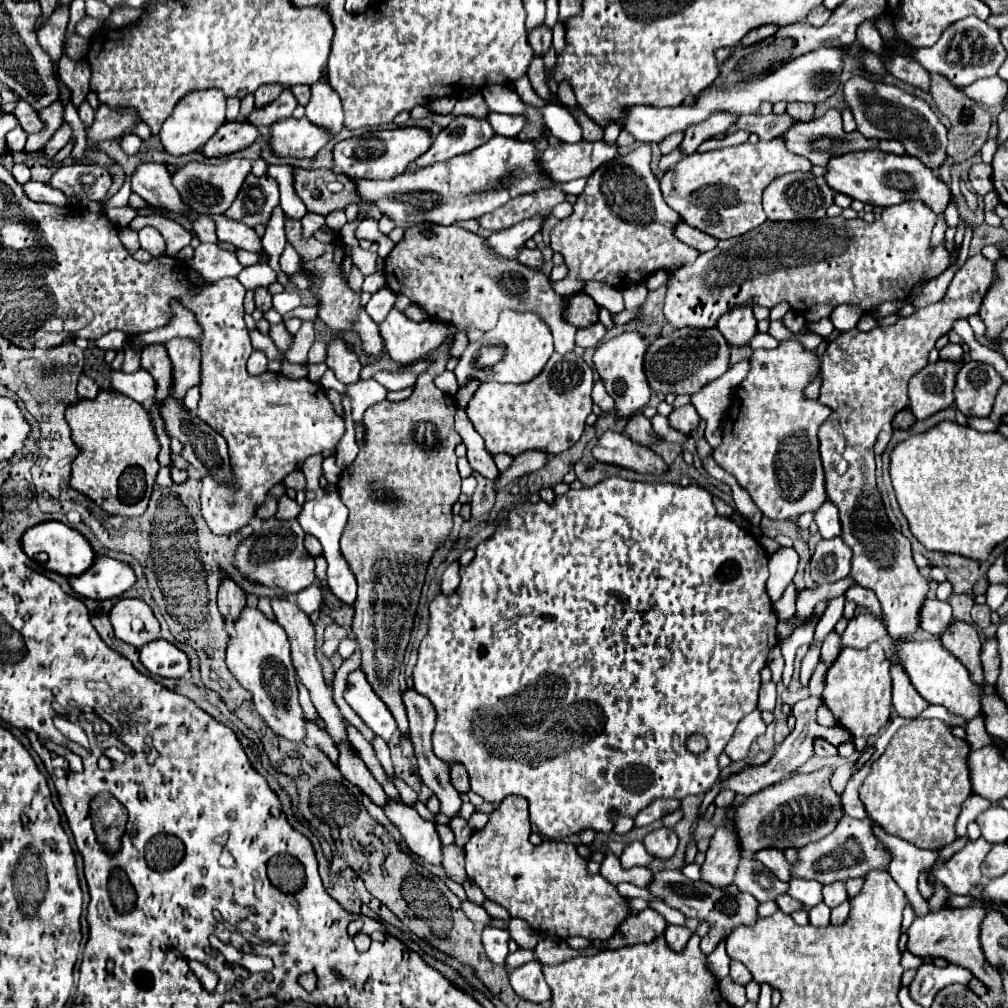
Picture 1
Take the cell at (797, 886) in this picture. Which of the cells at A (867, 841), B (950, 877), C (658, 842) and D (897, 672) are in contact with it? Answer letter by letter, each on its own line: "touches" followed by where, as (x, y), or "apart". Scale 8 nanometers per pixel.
A: touches (808, 879)
B: apart
C: apart
D: apart

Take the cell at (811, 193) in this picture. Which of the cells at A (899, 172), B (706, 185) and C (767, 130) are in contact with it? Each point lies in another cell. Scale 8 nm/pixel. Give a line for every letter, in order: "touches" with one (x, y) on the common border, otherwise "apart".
A: touches (828, 184)
B: touches (770, 182)
C: apart

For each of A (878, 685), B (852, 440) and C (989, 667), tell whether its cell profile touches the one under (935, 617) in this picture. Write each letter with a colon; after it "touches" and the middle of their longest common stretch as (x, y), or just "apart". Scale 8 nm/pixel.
A: apart
B: touches (920, 614)
C: apart

